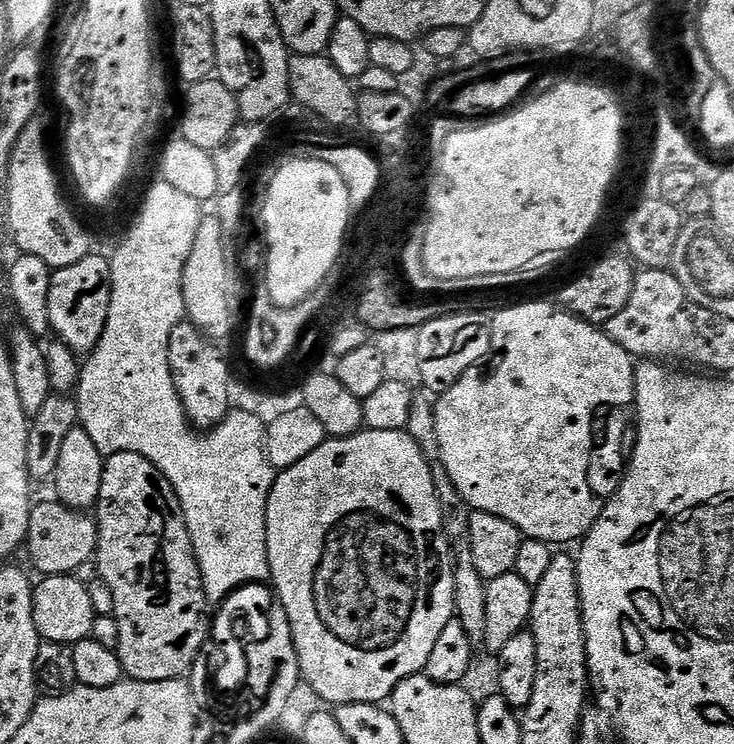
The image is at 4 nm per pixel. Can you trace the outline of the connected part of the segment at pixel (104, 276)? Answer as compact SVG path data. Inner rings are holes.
M93 254L74 262L74 266L57 268L50 282L50 329L58 340L75 354L91 354L102 338L110 314L112 262L107 255Z

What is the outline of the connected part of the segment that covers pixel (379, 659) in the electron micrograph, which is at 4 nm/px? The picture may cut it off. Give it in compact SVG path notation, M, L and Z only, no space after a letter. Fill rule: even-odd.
M368 428L352 436L328 438L322 446L318 446L318 450L306 454L302 462L294 462L294 466L283 469L270 490L266 506L266 546L272 571L270 584L278 597L279 607L284 607L284 612L288 615L286 626L292 631L303 683L309 684L326 703L332 704L328 706L380 704L387 701L403 680L423 673L442 630L446 630L446 626L457 615L454 594L456 565L444 529L444 515L434 484L432 464L418 446L418 442L414 442L414 438L406 430Z

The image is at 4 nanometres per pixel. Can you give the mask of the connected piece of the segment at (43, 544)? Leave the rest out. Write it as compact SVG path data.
M52 500L33 503L26 552L28 548L28 556L41 577L79 573L79 568L96 555L98 534L95 519L87 511L67 508Z

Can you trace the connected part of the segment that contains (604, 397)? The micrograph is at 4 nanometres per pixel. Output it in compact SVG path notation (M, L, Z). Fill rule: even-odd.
M536 300L533 304L516 304L513 308L504 308L497 316L491 317L492 322L492 337L490 338L490 347L488 348L488 355L480 360L474 366L470 366L470 370L466 370L466 374L462 374L462 378L458 378L453 384L447 385L439 393L440 401L435 401L434 411L436 413L436 429L438 430L438 446L440 447L438 453L439 463L443 464L448 472L448 477L452 479L452 485L458 490L458 494L462 494L462 498L468 504L468 507L486 514L494 514L498 518L506 518L506 522L510 522L517 530L520 531L521 537L530 540L540 540L549 546L557 546L556 544L568 544L579 542L583 540L584 536L594 526L594 522L600 516L600 509L602 507L601 501L608 501L610 497L616 494L620 489L620 483L624 480L624 474L628 470L628 461L630 459L630 449L634 444L634 397L636 394L636 368L634 367L633 357L629 356L626 350L622 350L622 346L618 346L618 342L614 342L608 337L607 331L603 327L592 324L584 320L575 313L569 311L563 306L557 306L555 303L547 304L544 300ZM596 495L601 497L601 501L596 501Z

